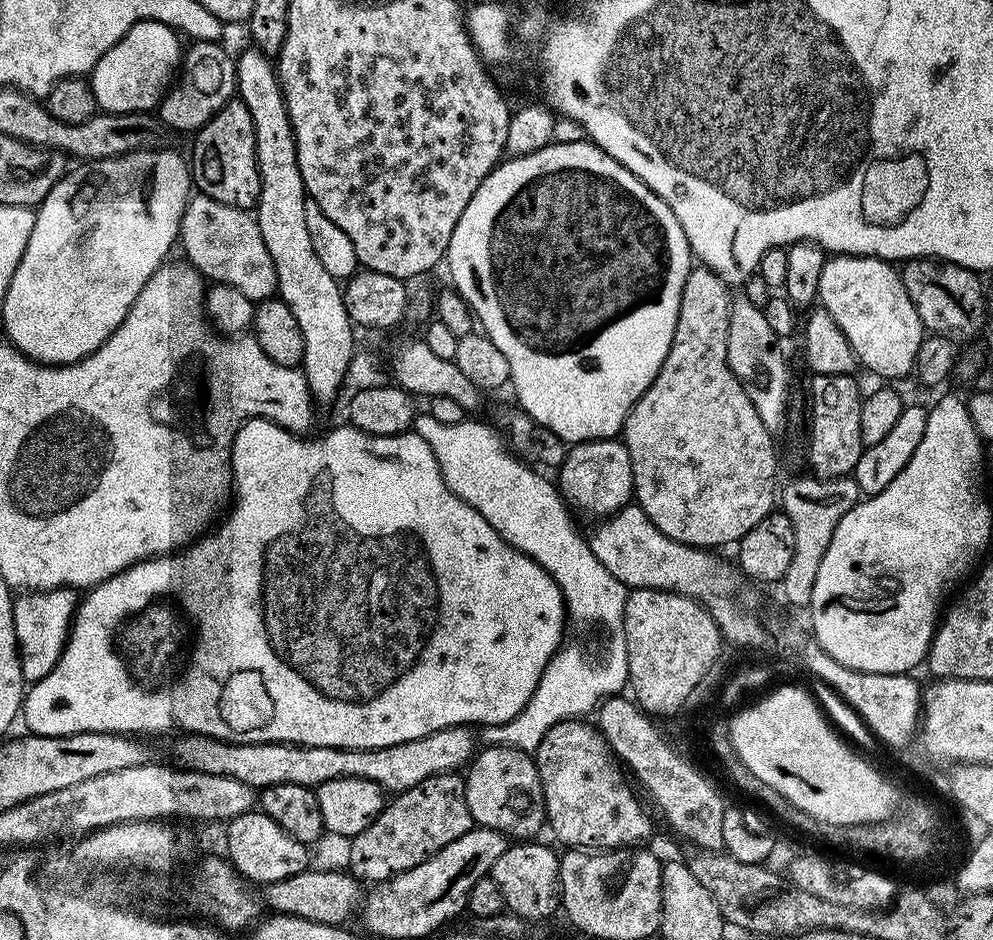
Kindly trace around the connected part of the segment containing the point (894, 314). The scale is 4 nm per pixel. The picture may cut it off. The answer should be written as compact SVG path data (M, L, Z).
M832 254L825 259L824 265L822 266L822 278L818 278L818 290L816 291L819 303L828 311L830 314L830 318L834 318L834 322L840 329L842 330L842 334L846 336L848 341L850 342L850 346L854 350L854 354L856 355L857 361L861 365L864 364L869 368L870 371L873 372L876 376L885 376L885 381L888 382L896 382L892 380L896 380L899 376L904 376L913 371L916 366L916 355L918 354L918 350L920 349L920 344L925 338L926 329L924 323L920 321L918 318L918 314L914 310L914 306L910 302L910 298L906 294L906 286L903 282L900 281L900 272L897 271L889 261L887 260L879 260L876 256L845 256L843 254Z

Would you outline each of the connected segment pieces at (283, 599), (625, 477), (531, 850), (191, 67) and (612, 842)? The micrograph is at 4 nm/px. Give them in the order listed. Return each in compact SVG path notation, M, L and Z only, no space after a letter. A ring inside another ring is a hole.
M257 418L257 419L255 419L255 420L245 420L245 421L244 421L244 423L243 423L243 424L241 424L241 425L240 425L240 427L239 427L239 428L237 428L237 430L236 430L236 437L235 437L235 438L234 438L234 442L233 442L233 443L232 443L232 482L233 482L233 485L234 485L234 504L235 504L235 500L236 500L236 509L234 509L234 510L233 510L233 512L232 512L232 516L228 516L228 517L226 517L226 516L227 516L227 515L225 515L225 516L224 516L224 517L223 517L223 519L221 519L221 520L220 520L220 521L219 521L219 523L217 523L217 524L216 524L216 525L215 525L215 527L213 527L213 528L212 528L212 529L211 529L211 530L208 530L208 531L205 531L205 532L204 532L204 533L203 533L203 535L201 535L201 536L200 536L200 537L199 537L199 539L197 539L197 540L196 540L196 541L195 541L195 542L193 542L193 543L191 543L191 544L189 544L189 545L187 545L187 547L185 547L185 548L184 548L184 549L183 549L183 551L181 551L181 552L180 552L180 553L179 553L179 554L169 554L169 555L167 555L167 556L153 556L153 557L151 557L151 558L149 558L149 559L146 559L146 560L139 560L139 561L138 561L138 562L137 562L137 564L132 564L132 565L130 565L130 566L129 566L129 568L127 568L127 569L126 569L126 570L122 570L122 571L121 571L121 572L119 572L119 573L118 573L118 574L114 574L114 575L113 575L113 576L111 576L111 577L110 577L110 579L108 579L108 580L104 580L104 581L103 581L103 582L101 582L101 583L100 583L100 584L96 584L96 585L94 585L94 586L93 586L93 587L92 587L92 588L89 588L89 589L87 589L87 591L85 591L85 592L84 592L84 593L83 593L83 596L82 596L82 599L81 599L81 600L80 600L80 601L79 601L79 605L78 605L78 607L77 607L77 609L76 609L76 612L75 612L75 616L74 616L74 617L73 617L73 619L72 619L72 625L71 625L71 631L70 631L70 632L69 632L69 633L68 633L68 640L67 640L67 641L66 641L66 642L65 642L65 646L64 646L64 652L63 652L63 653L62 653L62 654L61 654L61 656L60 656L60 657L59 657L59 658L58 658L58 662L57 662L57 664L56 664L56 665L55 665L55 666L54 666L54 668L53 668L53 669L52 669L52 670L50 670L50 672L49 672L49 673L48 673L48 674L46 674L46 676L45 676L45 677L44 677L44 678L42 678L42 679L41 679L41 680L40 680L40 681L38 681L38 682L36 682L36 683L33 683L33 684L32 684L32 685L31 685L31 687L29 687L29 688L28 688L28 689L27 689L27 692L26 692L26 695L25 695L25 698L24 698L24 703L23 703L23 705L22 705L22 720L25 720L25 722L26 722L26 723L28 723L28 728L27 728L27 731L28 731L28 732L29 732L29 733L31 733L31 735L33 735L33 736L69 736L69 735L70 735L70 734L78 734L78 733L79 733L79 732L119 732L119 733L121 733L121 734L138 734L138 733L136 733L136 732L166 732L166 731L168 731L168 730L174 730L174 729L176 729L176 728L180 728L180 729L176 729L176 730L174 730L174 731L177 731L177 730L179 730L179 731L182 731L182 732L183 732L183 733L186 733L186 734L191 734L191 735L201 735L201 736L210 736L210 737L214 737L214 738L215 738L215 739L216 739L216 740L227 740L227 741L228 741L228 742L229 742L229 743L231 743L231 744L271 744L271 743L294 743L294 744L303 744L303 745L304 745L304 746L305 746L305 747L309 747L309 748L313 748L313 747L314 747L314 746L330 746L330 747L331 747L331 748L385 748L385 747L386 747L386 746L394 746L394 745L395 745L395 744L401 744L401 743L402 743L402 742L410 742L410 741L411 741L411 740L413 740L413 739L414 739L414 738L422 738L422 737L423 737L423 736L425 736L425 735L426 735L426 734L434 734L434 733L435 733L435 732L437 732L437 731L438 731L438 730L442 730L442 729L443 729L443 728L458 728L458 727L461 727L461 726L476 726L476 725L480 725L480 726L483 726L483 725L485 725L485 724L505 724L505 723L506 723L506 722L510 722L510 721L511 721L511 720L512 720L512 719L514 719L514 718L515 718L515 716L516 716L516 715L518 715L518 713L520 713L520 711L521 711L521 710L523 710L523 709L524 709L524 707L525 707L525 706L526 706L526 702L527 702L527 701L528 701L528 700L529 700L529 699L530 699L530 697L531 697L531 696L532 696L532 695L533 695L533 694L534 694L534 690L535 690L535 689L536 689L536 687L537 687L537 686L538 686L538 682L539 682L539 681L540 681L540 675L542 675L542 673L544 673L544 668L545 668L545 666L547 666L547 665L548 665L548 663L549 663L549 662L550 662L550 658L551 658L551 657L552 657L552 656L553 656L553 655L554 655L554 654L555 654L555 653L556 653L556 651L557 651L557 650L559 650L559 648L561 648L561 647L562 647L562 641L563 641L563 640L564 640L564 639L565 639L565 637L564 637L564 638L563 638L563 636L564 636L564 620L565 620L565 624L566 624L566 609L565 609L565 606L564 606L564 595L563 595L563 594L561 594L561 593L560 593L560 587L559 587L559 586L557 586L557 585L556 585L556 583L555 583L555 582L554 582L554 578L553 578L553 577L552 577L552 575L550 575L550 574L549 574L549 573L548 573L548 572L547 572L547 570L545 570L545 568L543 568L543 567L542 567L542 566L538 566L538 562L534 562L534 561L533 561L533 560L532 560L532 559L530 559L530 558L529 558L529 557L528 557L528 556L527 556L527 555L526 555L526 554L522 554L522 553L521 553L521 552L518 552L518 551L516 551L516 549L514 549L514 548L511 548L511 547L510 547L510 545L508 545L508 544L507 544L507 542L505 542L505 541L504 541L504 540L503 540L503 538L501 538L501 537L500 537L500 535L499 535L499 534L498 534L498 530L494 530L494 526L490 526L490 522L486 522L486 518L482 518L482 514L478 514L478 510L474 510L474 506L470 506L470 505L469 505L469 504L467 504L467 503L466 503L466 502L462 502L462 498L458 498L458 497L457 497L457 496L455 496L455 495L454 495L454 494L453 494L453 492L452 492L452 491L451 491L451 490L450 490L450 486L446 486L446 482L445 482L445 481L444 481L444 479L443 479L443 478L442 478L442 470L441 470L441 469L440 469L440 467L439 467L439 466L438 466L438 462L437 462L437 461L436 461L436 459L435 459L435 458L434 458L434 450L430 450L430 446L429 446L429 445L428 445L428 444L427 444L427 442L425 442L425 440L424 440L424 439L423 439L423 438L422 438L422 437L420 437L420 434L419 434L419 431L416 431L416 430L409 430L409 431L407 431L407 432L399 432L399 433L398 433L398 434L394 434L394 435L393 435L393 436L371 436L371 435L370 435L370 434L366 434L366 433L365 433L365 432L363 432L363 431L362 431L362 430L358 430L358 429L357 429L357 428L353 428L353 427L351 427L351 426L343 426L343 427L344 427L344 428L336 428L336 429L334 429L334 430L333 430L333 432L328 432L328 433L326 433L326 434L325 434L325 436L320 436L320 437L318 437L318 438L317 438L317 440L304 440L304 439L308 439L308 438L301 438L301 437L300 437L300 436L299 436L299 435L297 435L297 433L294 433L294 432L289 432L289 431L288 431L288 429L286 429L286 428L283 428L283 427L282 427L282 426L278 426L278 425L277 425L277 424L276 424L276 423L275 423L275 422L274 422L274 421L272 421L272 420L262 420L262 419L259 419L259 418Z
M623 439L581 440L567 449L564 463L558 468L561 496L573 509L589 512L595 518L607 518L625 508L633 499L632 463Z
M540 842L509 843L506 854L494 862L490 879L502 890L507 911L517 912L524 920L544 920L562 904L560 891L560 856Z
M197 40L189 43L178 69L178 79L164 93L158 105L158 119L165 129L195 134L236 92L236 65L223 43Z
M583 719L564 720L542 738L538 750L534 753L536 769L544 791L544 810L546 824L561 840L576 850L620 850L625 846L636 846L652 832L652 824L644 813L642 805L636 801L630 785L624 781L625 773L614 759L603 733L595 723L584 724Z

